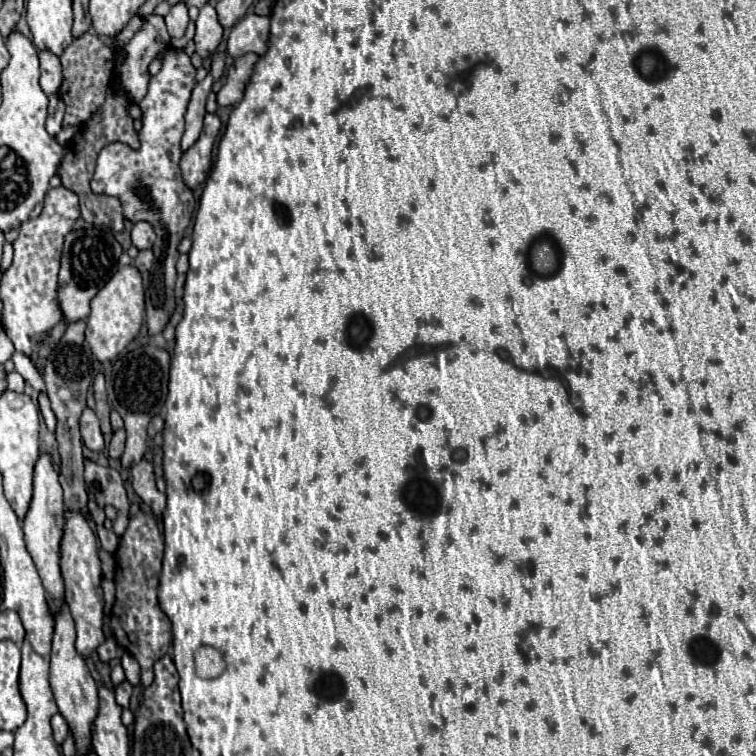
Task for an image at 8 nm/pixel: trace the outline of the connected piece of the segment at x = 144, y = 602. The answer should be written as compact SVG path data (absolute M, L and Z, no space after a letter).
M143 511L131 517L117 549L117 599L111 611L111 629L121 647L125 647L141 665L141 685L153 683L153 663L161 659L171 645L171 621L157 601L157 585L163 561L163 535L155 519Z

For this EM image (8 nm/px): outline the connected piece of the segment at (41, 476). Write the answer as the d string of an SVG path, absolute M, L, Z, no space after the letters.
M41 453L37 465L35 465L35 479L33 479L33 501L27 511L27 517L23 521L23 531L25 531L25 545L27 551L39 571L39 577L43 581L45 591L49 593L53 607L61 609L65 605L65 585L61 579L61 569L59 569L59 551L61 551L61 535L65 527L65 509L63 509L63 491L57 481L57 473L53 471L51 457L47 453Z

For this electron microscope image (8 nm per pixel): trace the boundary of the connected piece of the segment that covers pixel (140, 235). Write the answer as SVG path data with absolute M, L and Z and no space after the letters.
M135 223L131 231L131 239L137 249L151 249L155 243L155 231L153 227L149 227L149 223Z

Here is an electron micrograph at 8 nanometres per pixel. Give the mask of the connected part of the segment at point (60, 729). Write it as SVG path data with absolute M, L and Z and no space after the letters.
M57 713L53 719L51 719L51 725L53 725L53 739L55 739L55 743L57 745L61 745L63 741L65 741L65 737L67 737L67 723L65 723L65 719Z

